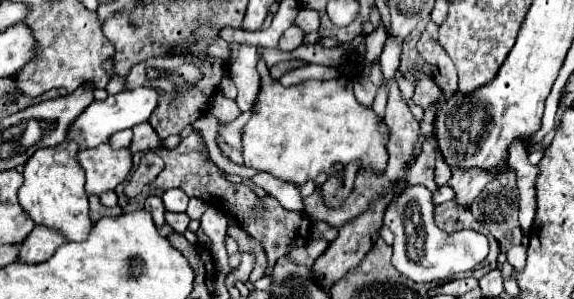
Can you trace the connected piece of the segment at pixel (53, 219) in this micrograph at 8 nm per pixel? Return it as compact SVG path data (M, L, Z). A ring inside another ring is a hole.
M63 142L55 148L37 150L25 164L23 184L19 188L19 204L35 224L43 224L69 238L69 242L83 242L91 230L89 200L85 194L85 174L77 162L77 144Z

